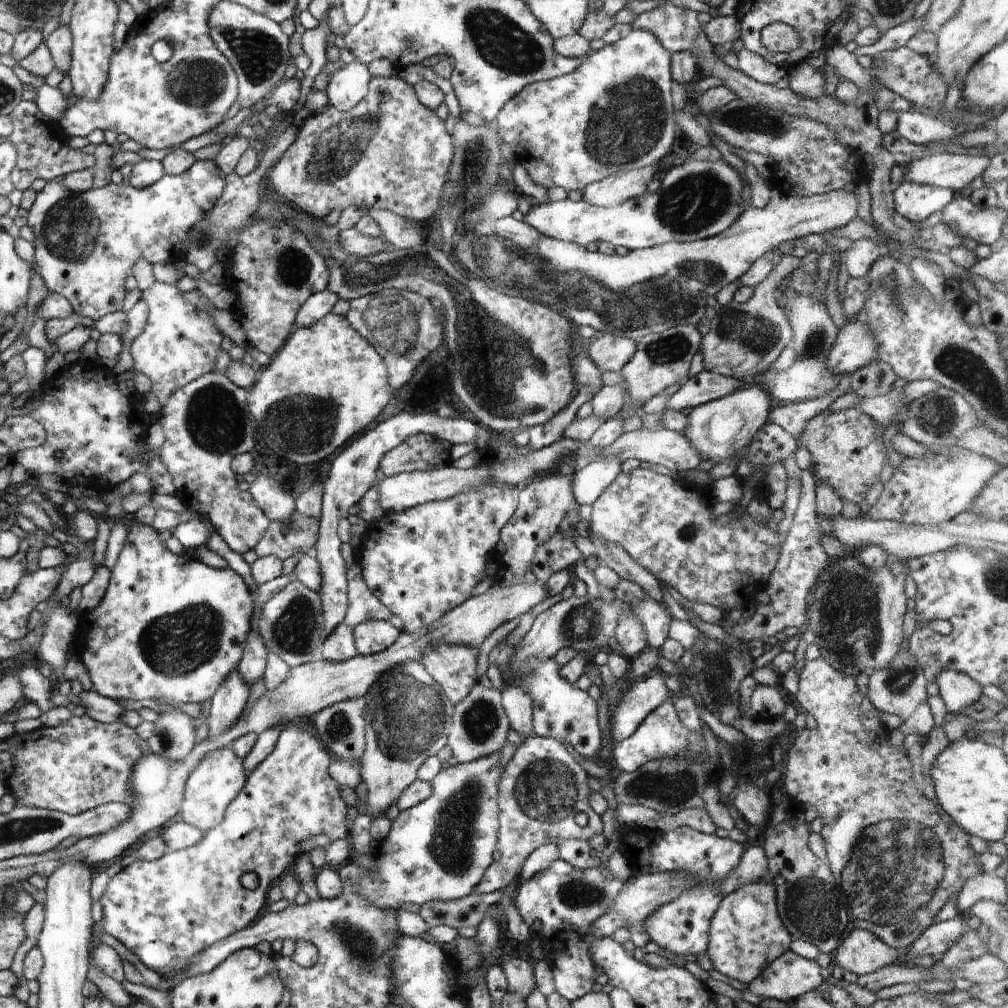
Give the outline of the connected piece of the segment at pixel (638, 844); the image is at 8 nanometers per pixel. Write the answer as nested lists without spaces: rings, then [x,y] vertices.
[[[682,826],[671,831],[656,831],[656,833],[656,837],[651,837],[645,831],[636,830],[632,837],[627,838],[626,843],[637,849],[635,867],[646,867],[652,873],[664,871],[690,873],[697,882],[675,901],[661,906],[645,919],[642,925],[650,934],[651,943],[655,942],[674,954],[697,956],[707,950],[710,920],[723,897],[721,878],[740,862],[746,846],[730,838],[718,837],[716,833],[707,835]]]

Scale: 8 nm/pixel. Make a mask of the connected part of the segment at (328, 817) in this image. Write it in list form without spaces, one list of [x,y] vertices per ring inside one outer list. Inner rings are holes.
[[[294,720],[283,728],[280,728],[280,734],[275,742],[274,750],[249,774],[242,790],[236,795],[236,798],[227,806],[222,822],[209,830],[203,835],[200,842],[194,846],[185,848],[184,850],[168,851],[164,856],[161,856],[155,861],[141,861],[136,860],[134,863],[125,867],[121,872],[109,878],[104,894],[100,897],[102,903],[102,919],[98,923],[100,928],[106,934],[117,938],[128,950],[132,950],[136,956],[144,963],[144,966],[158,972],[162,979],[174,979],[179,971],[186,971],[190,963],[194,963],[201,952],[210,948],[215,942],[223,941],[227,936],[230,936],[236,931],[245,929],[252,921],[256,920],[268,905],[267,892],[271,885],[276,883],[282,874],[289,869],[288,866],[292,864],[302,853],[299,845],[316,835],[325,834],[330,838],[331,842],[336,839],[343,839],[349,837],[348,829],[345,826],[345,819],[347,817],[346,809],[348,806],[344,803],[342,796],[340,796],[339,784],[330,776],[329,766],[332,762],[332,754],[320,742],[314,734],[311,720]],[[246,872],[254,872],[258,878],[258,886],[254,890],[246,889],[240,883],[240,877]]]

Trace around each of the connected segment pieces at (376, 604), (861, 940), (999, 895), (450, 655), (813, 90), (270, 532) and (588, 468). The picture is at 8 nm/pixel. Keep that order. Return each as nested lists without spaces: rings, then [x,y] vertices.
[[[356,560],[345,571],[347,578],[348,606],[343,620],[350,628],[369,620],[388,621],[391,610],[372,594],[361,575],[361,568]]]
[[[851,927],[834,952],[834,963],[858,976],[867,975],[898,962],[897,952],[869,931]]]
[[[978,873],[974,878],[969,878],[957,892],[957,910],[967,915],[975,900],[992,899],[1005,904],[1007,900],[1007,886],[1005,880],[995,874],[985,876]]]
[[[439,645],[424,655],[421,663],[455,706],[475,684],[478,654],[479,649],[466,645]]]
[[[806,60],[788,69],[790,90],[797,95],[817,99],[825,94],[824,76],[817,68],[810,66]]]
[[[298,511],[291,515],[289,521],[270,521],[264,536],[258,541],[253,548],[259,557],[274,555],[281,561],[290,558],[302,548],[311,547],[317,539],[317,530],[319,529],[319,521],[308,518]]]
[[[599,460],[584,463],[584,468],[572,475],[572,492],[576,503],[593,504],[621,471],[621,460]]]

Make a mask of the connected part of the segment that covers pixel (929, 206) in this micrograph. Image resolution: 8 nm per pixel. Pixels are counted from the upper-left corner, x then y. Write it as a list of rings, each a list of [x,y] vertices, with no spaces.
[[[906,180],[894,188],[895,209],[913,223],[926,220],[954,198],[953,190],[932,185],[919,185]]]

